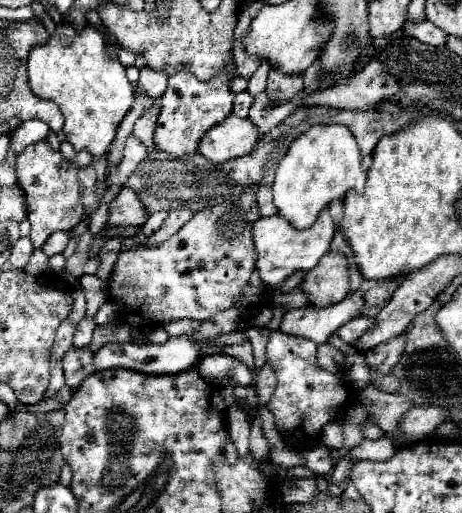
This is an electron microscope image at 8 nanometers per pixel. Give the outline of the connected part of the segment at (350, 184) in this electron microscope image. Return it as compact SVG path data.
M318 124L290 144L286 156L276 168L276 178L272 184L274 206L278 214L296 230L304 230L316 222L318 214L332 200L342 200L348 190L362 194L364 182L366 170L362 168L360 150L352 132L340 124Z

